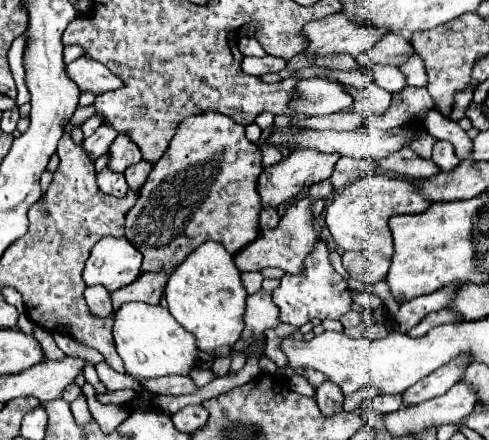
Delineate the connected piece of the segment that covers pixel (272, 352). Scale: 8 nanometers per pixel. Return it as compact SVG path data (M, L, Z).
M271 332L271 334L265 334L267 336L267 346L265 346L265 356L269 356L277 366L283 366L287 360L283 358L281 350L279 350L279 344L277 344L277 338L279 338L279 332Z

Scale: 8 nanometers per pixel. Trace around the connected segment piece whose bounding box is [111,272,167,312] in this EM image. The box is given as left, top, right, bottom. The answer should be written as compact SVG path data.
M145 272L137 278L137 282L117 290L111 294L111 302L113 302L113 312L119 310L121 304L125 302L147 302L147 304L159 304L161 300L161 290L167 282L167 274L159 274L159 272Z

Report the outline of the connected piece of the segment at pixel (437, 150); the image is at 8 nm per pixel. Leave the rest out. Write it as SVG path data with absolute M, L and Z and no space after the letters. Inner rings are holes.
M437 140L433 146L433 160L441 170L453 170L459 164L459 158L455 156L453 144L447 140Z

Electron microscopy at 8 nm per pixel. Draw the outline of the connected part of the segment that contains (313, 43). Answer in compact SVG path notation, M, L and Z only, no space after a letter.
M337 12L323 20L309 22L305 26L305 36L309 38L307 54L335 54L347 52L359 56L367 52L379 38L387 34L385 28L377 28L373 24L357 24L351 22L345 14Z

